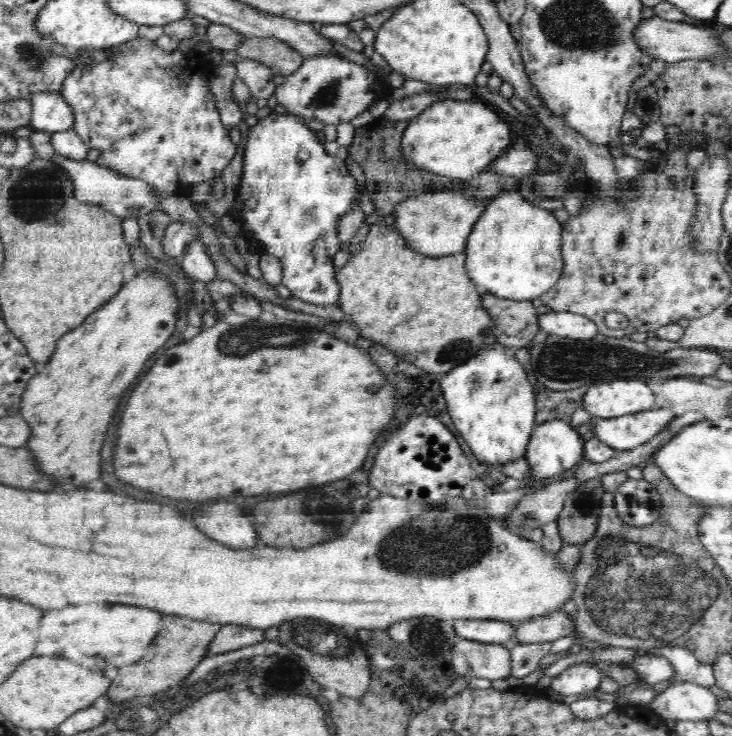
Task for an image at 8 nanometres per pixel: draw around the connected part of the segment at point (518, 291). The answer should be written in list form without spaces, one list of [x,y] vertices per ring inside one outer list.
[[[502,194],[488,204],[488,212],[480,216],[467,236],[467,275],[483,292],[532,301],[548,292],[562,274],[561,238],[562,226],[548,210],[532,206],[520,194]]]

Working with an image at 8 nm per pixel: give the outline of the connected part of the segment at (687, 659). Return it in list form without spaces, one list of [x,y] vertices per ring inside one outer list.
[[[664,644],[660,648],[646,649],[639,653],[641,658],[652,658],[658,655],[668,659],[675,673],[670,678],[671,683],[692,682],[708,688],[715,685],[715,674],[712,665],[700,664],[694,651],[686,645]]]

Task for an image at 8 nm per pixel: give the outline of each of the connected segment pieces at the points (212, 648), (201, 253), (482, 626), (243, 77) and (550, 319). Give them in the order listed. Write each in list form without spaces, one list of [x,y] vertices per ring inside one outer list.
[[[238,624],[222,625],[216,636],[207,645],[207,654],[224,654],[230,650],[238,650],[244,646],[258,644],[266,640],[266,629],[252,629]]]
[[[192,241],[187,244],[181,261],[183,271],[193,279],[208,282],[217,278],[214,263],[200,241]]]
[[[456,620],[456,635],[478,643],[499,645],[515,636],[515,630],[508,622],[500,620]]]
[[[240,59],[235,64],[237,77],[250,89],[251,97],[268,99],[277,88],[273,82],[273,72],[264,64],[252,59]]]
[[[556,312],[541,314],[537,320],[539,330],[546,334],[556,334],[576,340],[592,338],[598,334],[596,324],[587,316],[571,312]]]

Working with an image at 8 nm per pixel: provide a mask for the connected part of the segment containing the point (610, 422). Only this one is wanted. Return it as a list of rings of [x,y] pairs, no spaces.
[[[668,406],[627,414],[616,419],[589,420],[594,438],[615,450],[630,450],[654,439],[663,428],[670,426],[676,414]]]

